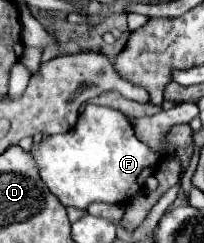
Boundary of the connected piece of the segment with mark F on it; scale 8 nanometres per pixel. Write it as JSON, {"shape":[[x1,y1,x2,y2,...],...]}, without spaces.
{"shape":[[89,104,77,126,65,134,49,136,41,144,33,144,39,176,63,206,87,208,91,202,127,202,143,190,147,176,155,174,159,156,137,140,129,120,113,110]]}

